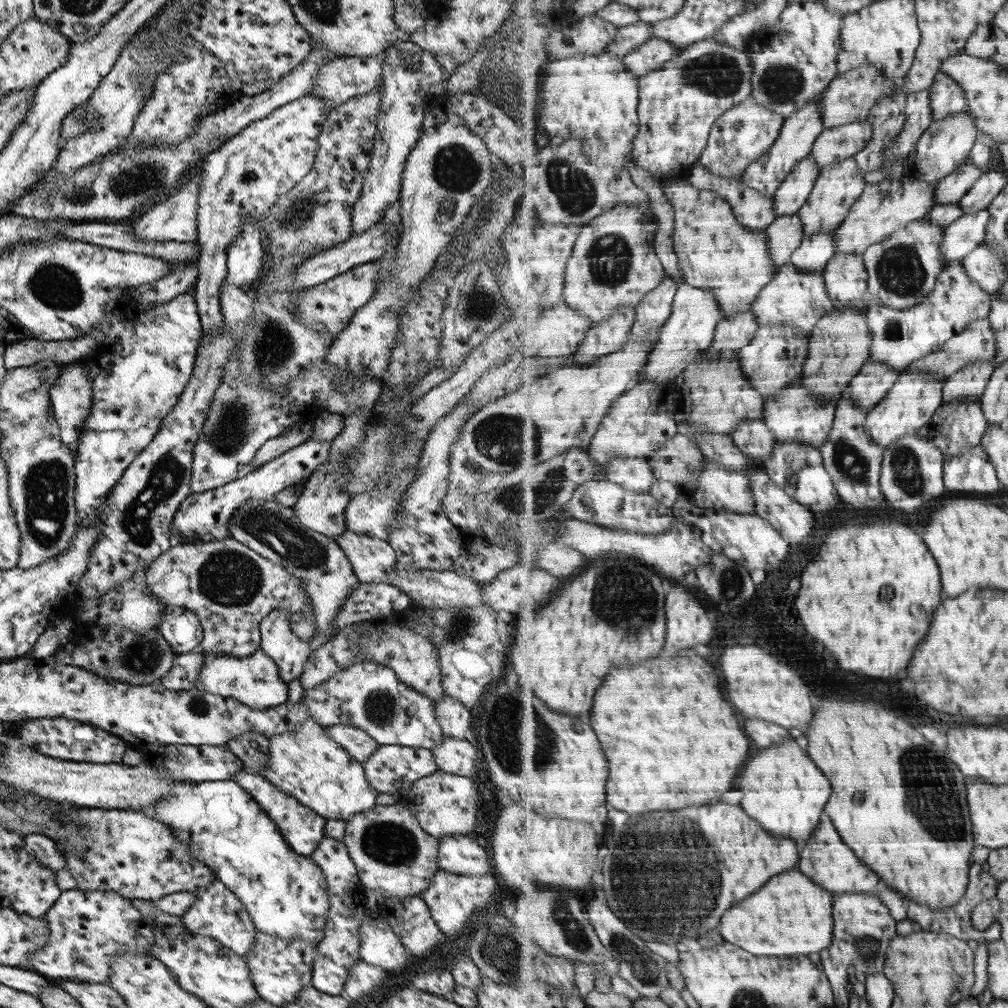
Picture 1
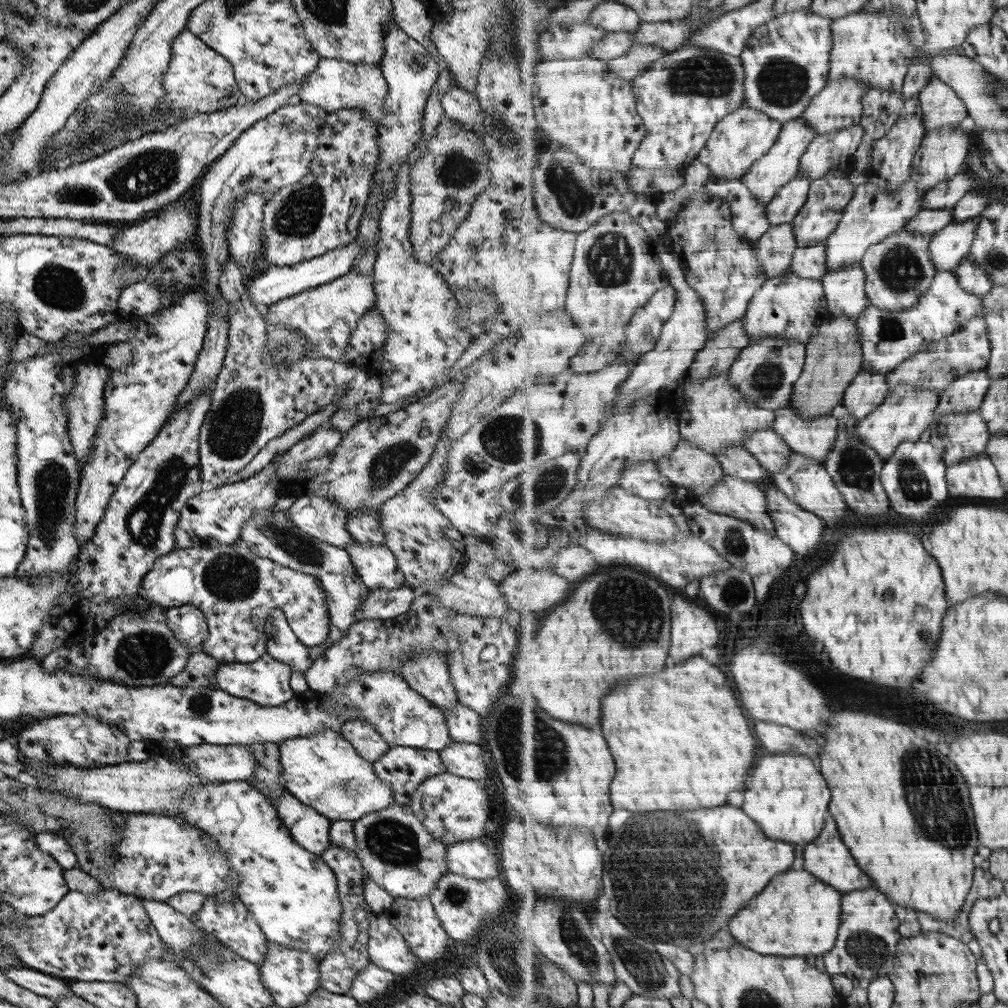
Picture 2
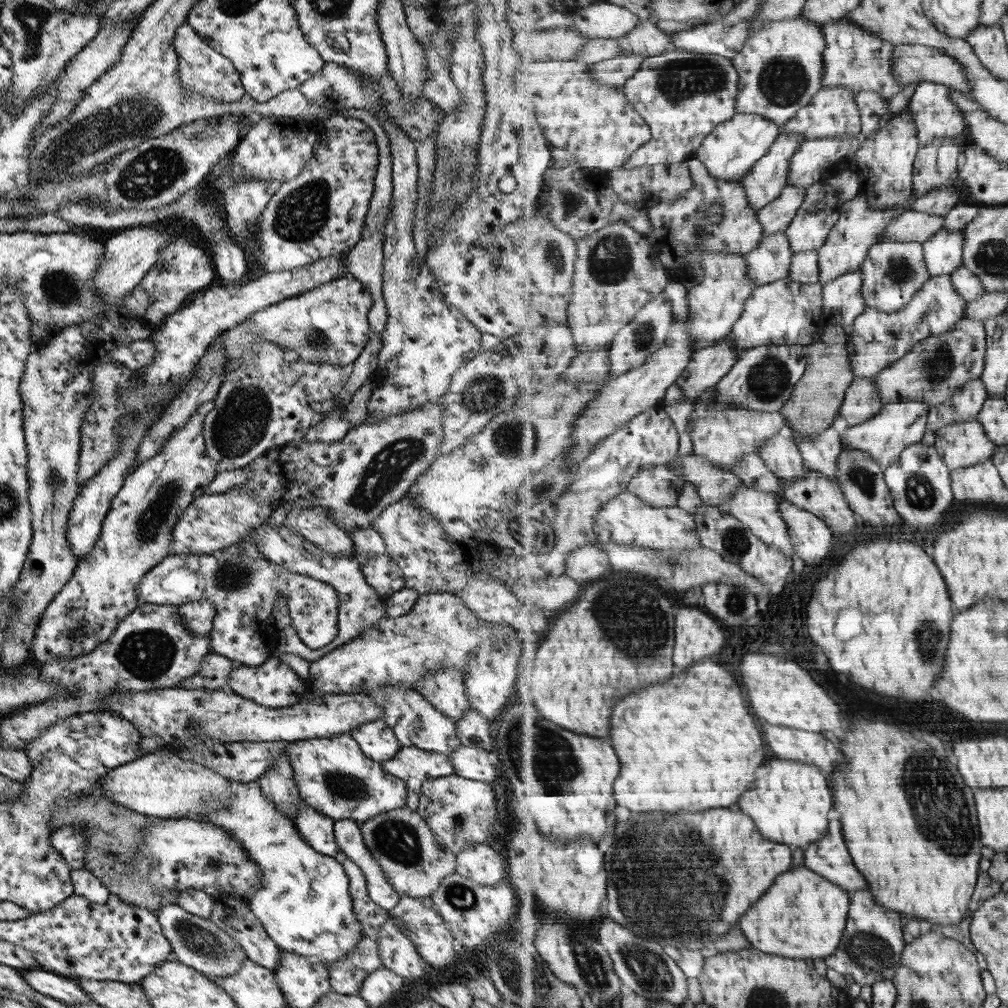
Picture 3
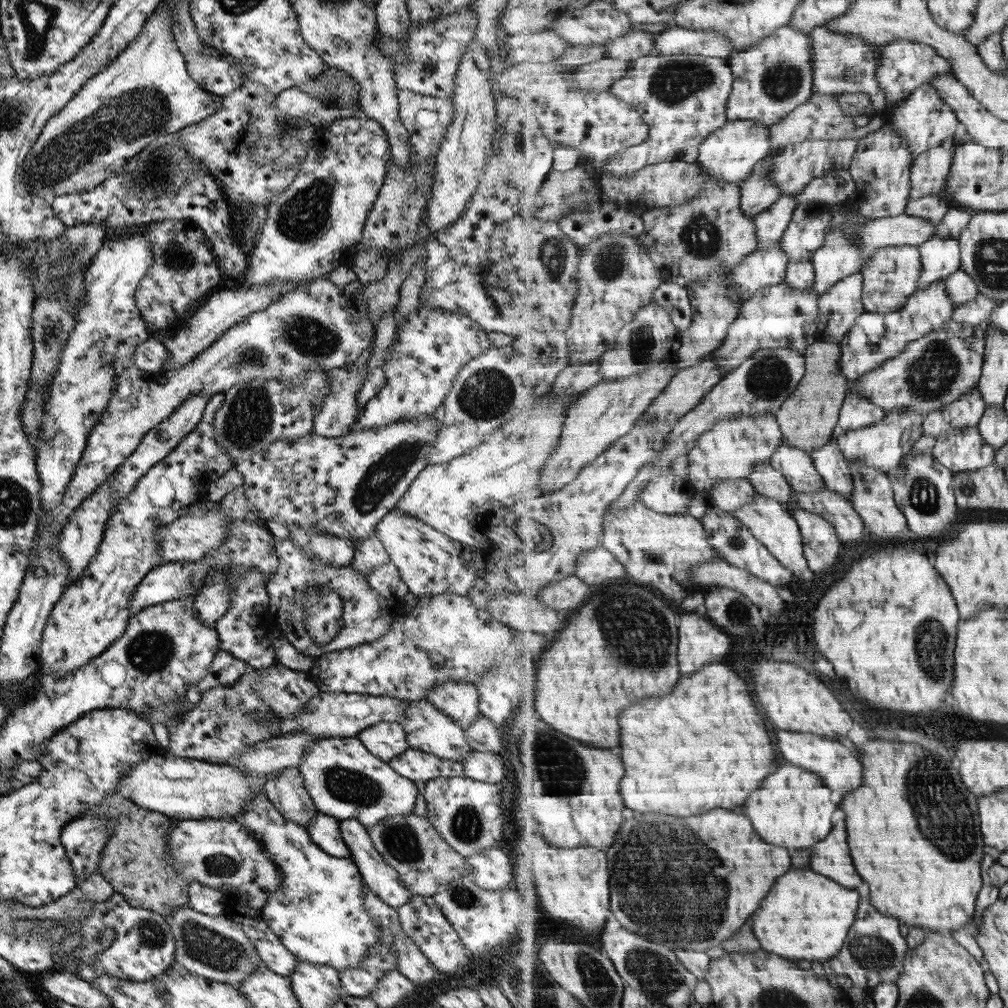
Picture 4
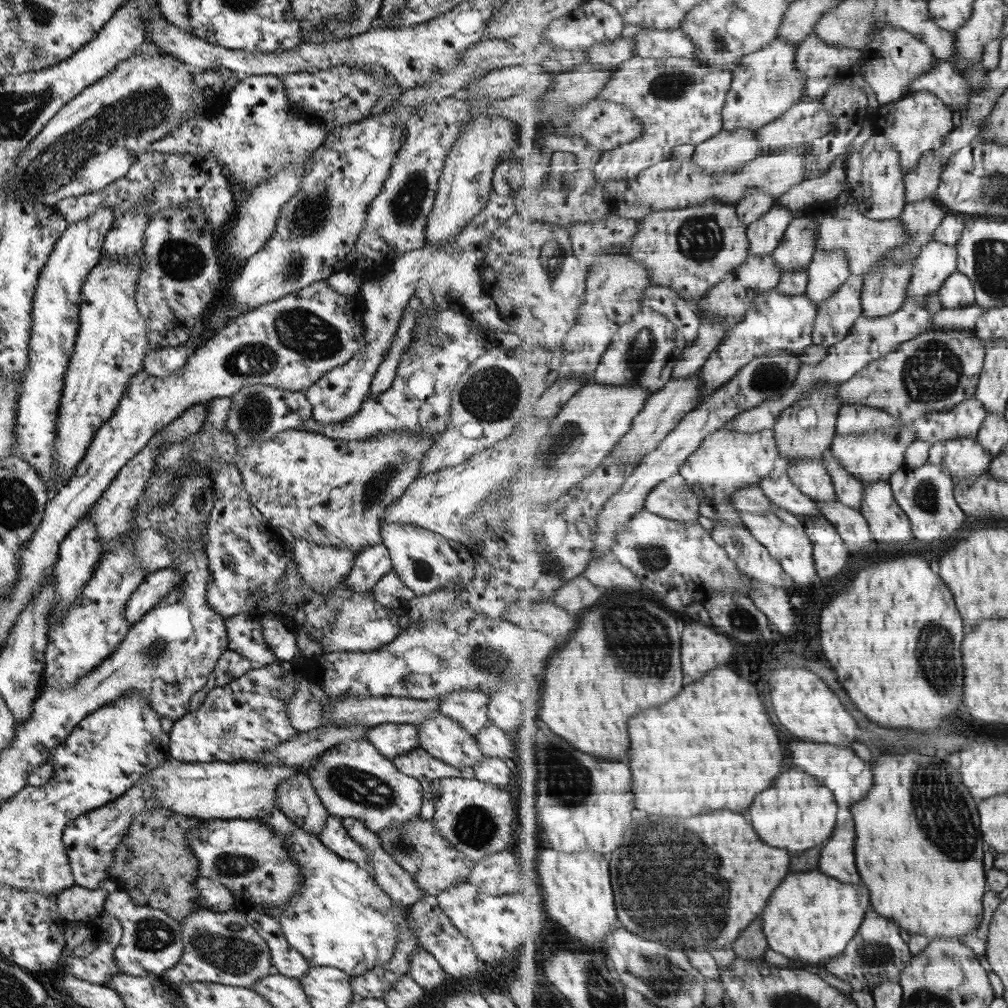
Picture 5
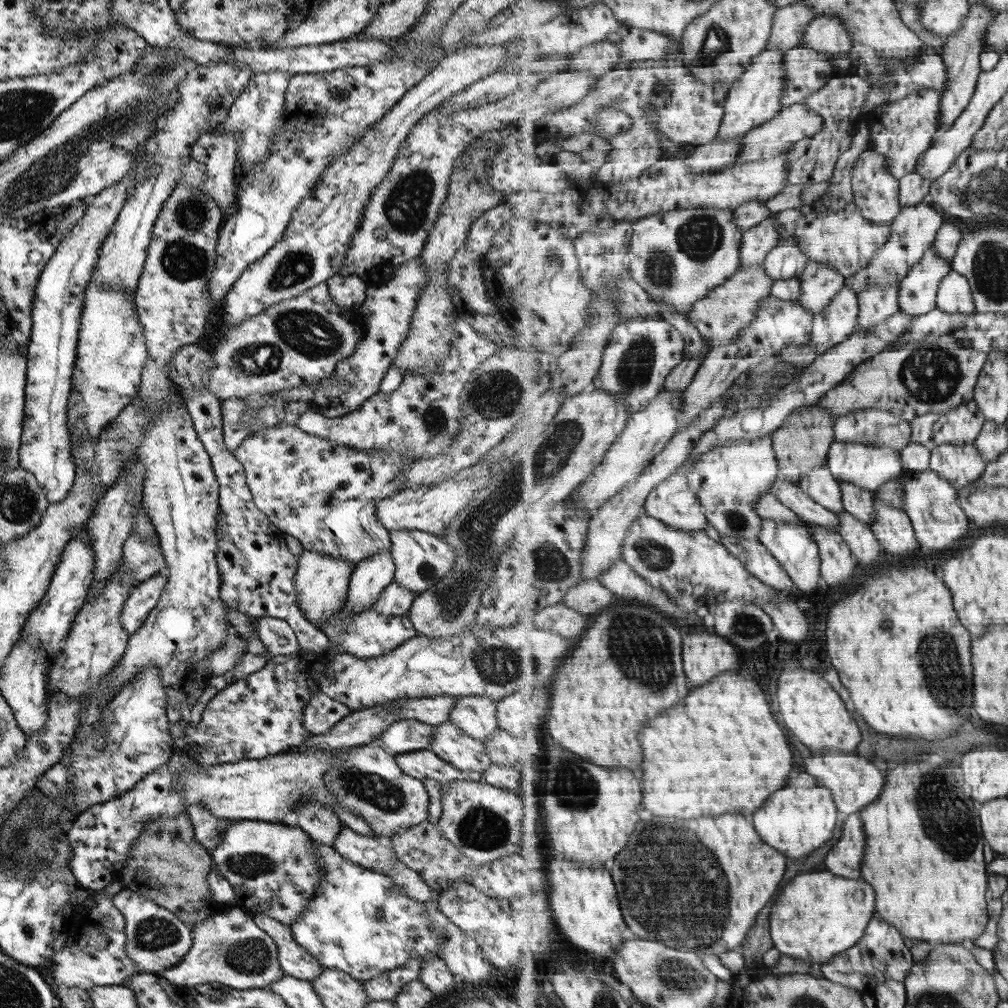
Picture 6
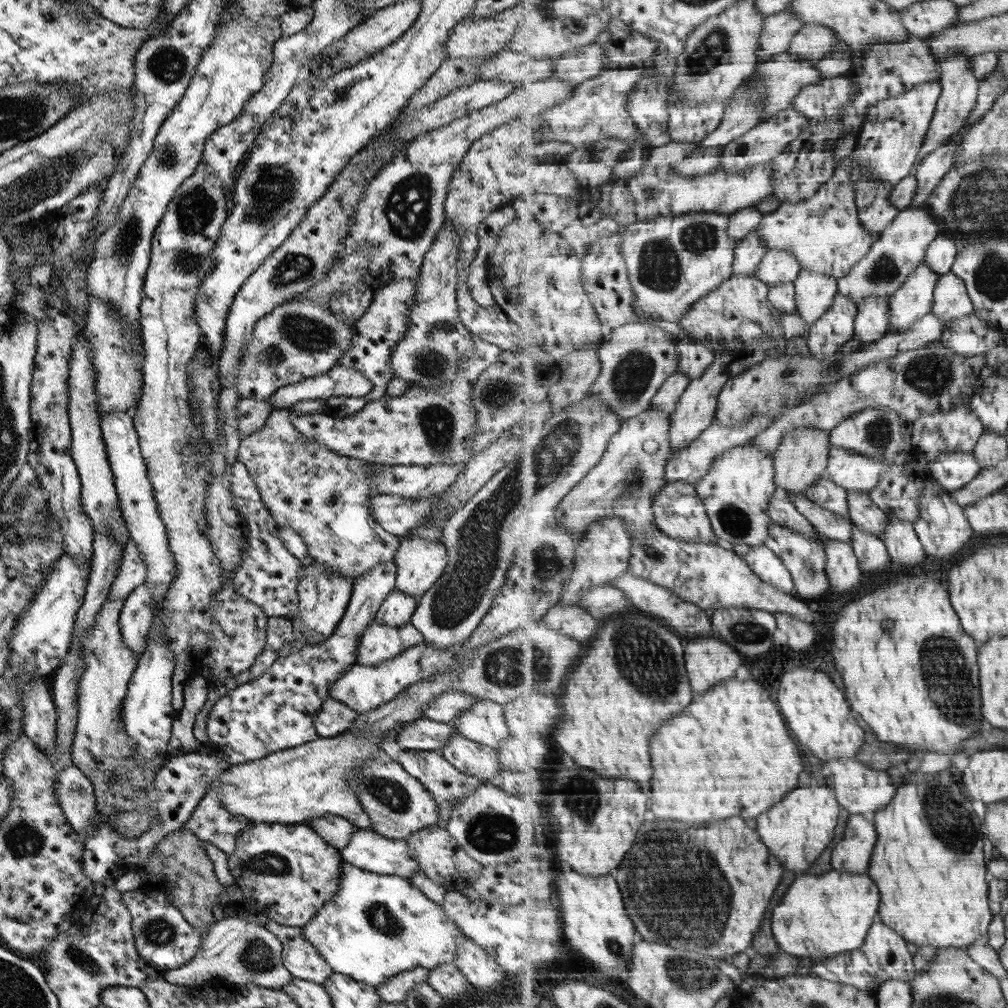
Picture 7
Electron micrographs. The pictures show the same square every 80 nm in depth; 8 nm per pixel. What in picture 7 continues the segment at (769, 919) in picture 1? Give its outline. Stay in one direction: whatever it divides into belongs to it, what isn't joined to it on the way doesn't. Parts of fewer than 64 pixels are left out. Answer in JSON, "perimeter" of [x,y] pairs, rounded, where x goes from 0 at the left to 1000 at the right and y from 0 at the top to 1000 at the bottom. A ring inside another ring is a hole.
{"perimeter":[[[824,863],[815,868],[806,868],[803,865],[795,868],[787,875],[783,885],[779,887],[777,895],[767,903],[767,925],[773,935],[773,940],[784,947],[797,948],[807,954],[818,953],[837,945],[852,942],[859,936],[860,929],[867,915],[872,912],[874,887],[870,876],[863,870],[863,866],[834,865]]]}

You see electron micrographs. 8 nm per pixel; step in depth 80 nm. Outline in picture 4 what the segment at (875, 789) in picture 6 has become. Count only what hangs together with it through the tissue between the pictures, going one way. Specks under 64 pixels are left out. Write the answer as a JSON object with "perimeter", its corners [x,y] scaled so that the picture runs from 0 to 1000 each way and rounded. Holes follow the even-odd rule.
{"perimeter":[[[771,724],[769,732],[771,732],[771,742],[777,748],[777,752],[781,752],[785,758],[803,762],[805,766],[815,770],[831,795],[836,794],[841,786],[852,782],[857,775],[854,755],[851,751],[846,750],[840,740],[836,740],[828,733],[815,731],[809,727],[779,726],[779,724]]]}

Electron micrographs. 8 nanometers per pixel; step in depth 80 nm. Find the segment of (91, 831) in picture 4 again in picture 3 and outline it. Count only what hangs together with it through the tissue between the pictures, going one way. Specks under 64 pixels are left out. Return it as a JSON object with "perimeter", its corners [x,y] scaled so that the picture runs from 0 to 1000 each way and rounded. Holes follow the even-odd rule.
{"perimeter":[[[63,819],[51,823],[48,836],[63,850],[69,863],[81,861],[87,835],[79,819]]]}

